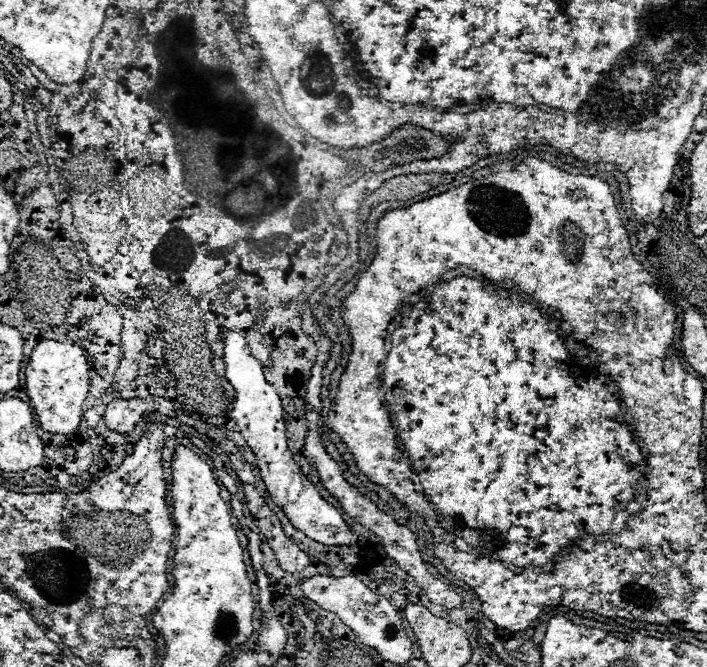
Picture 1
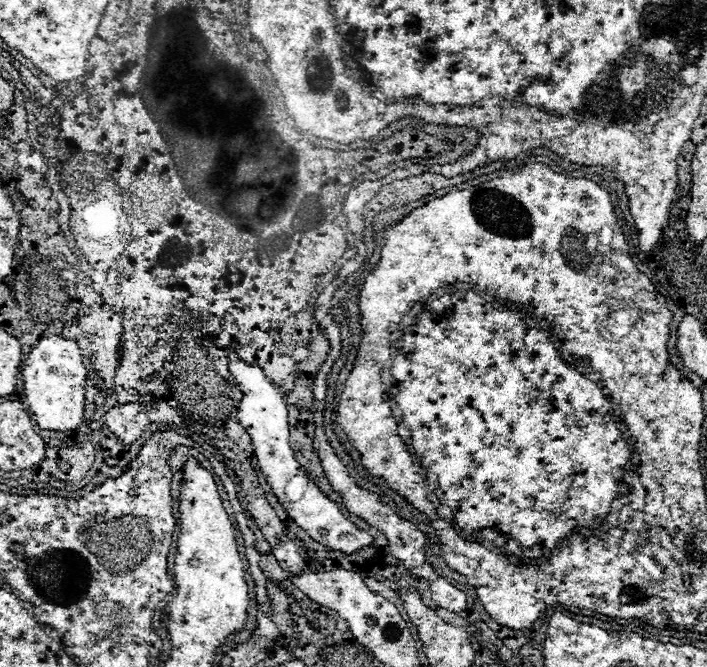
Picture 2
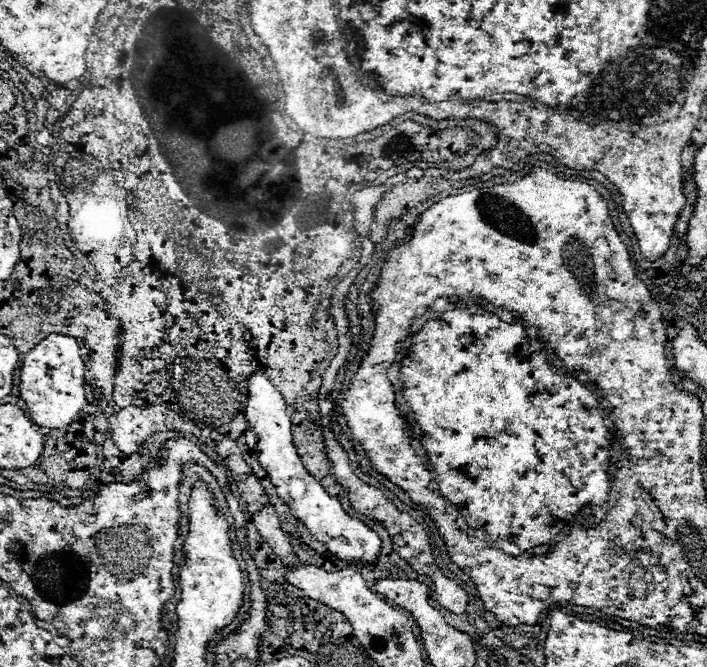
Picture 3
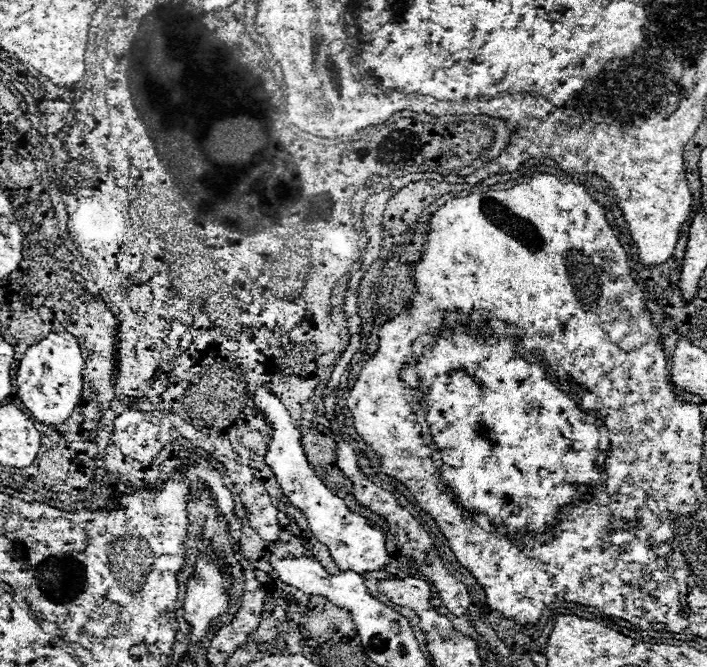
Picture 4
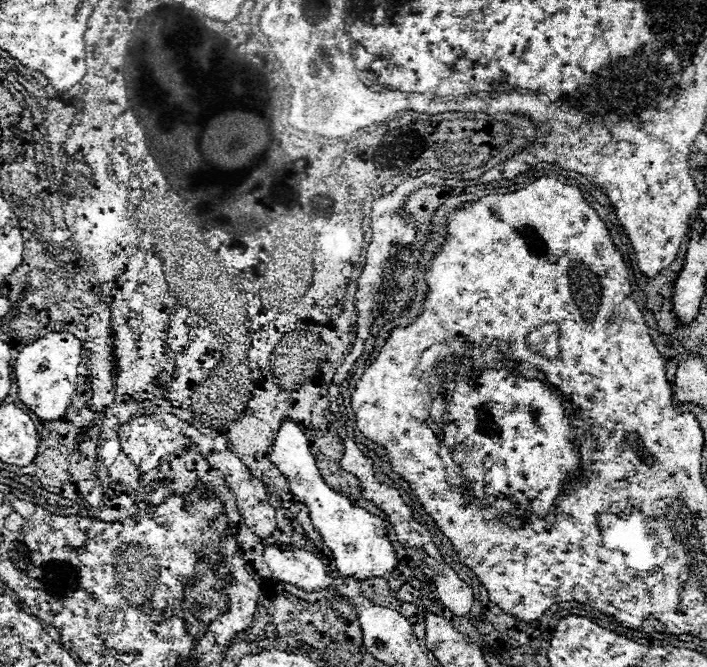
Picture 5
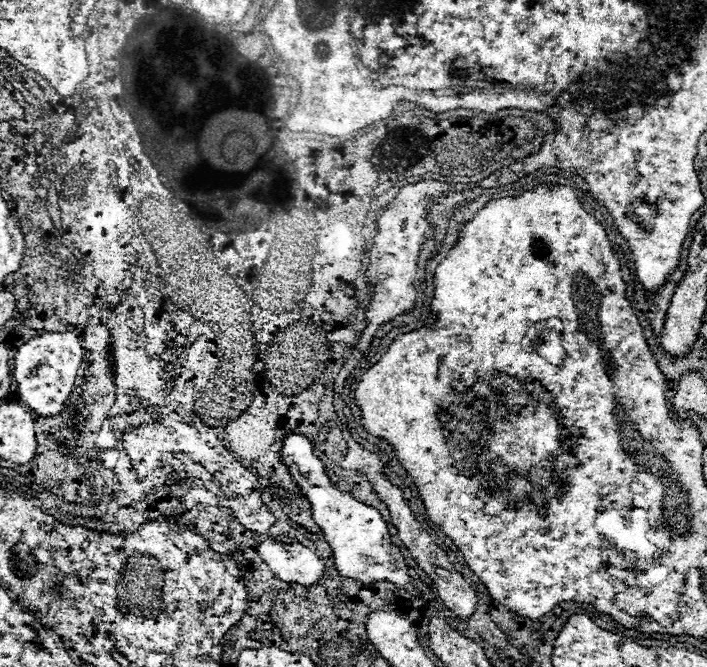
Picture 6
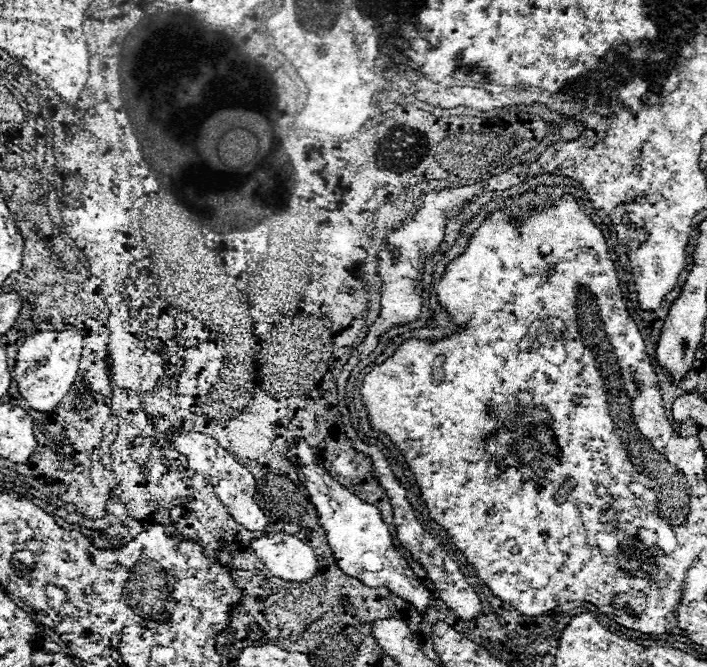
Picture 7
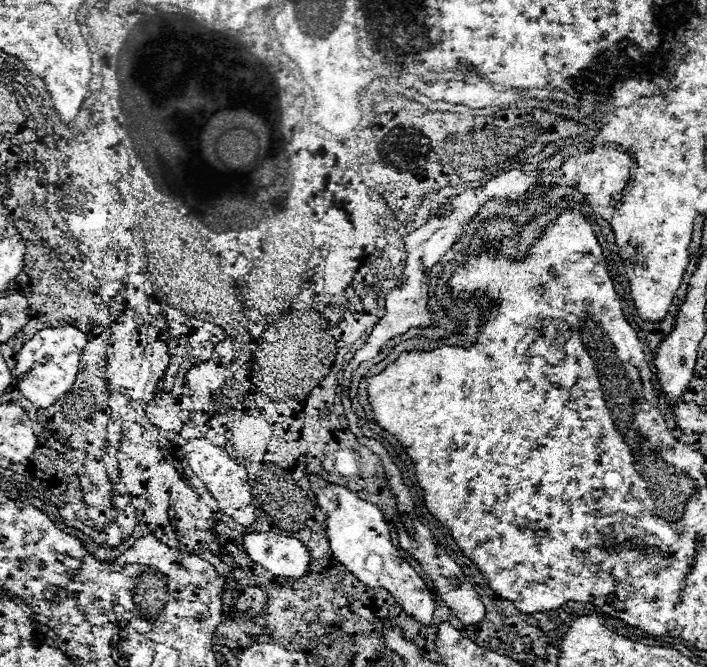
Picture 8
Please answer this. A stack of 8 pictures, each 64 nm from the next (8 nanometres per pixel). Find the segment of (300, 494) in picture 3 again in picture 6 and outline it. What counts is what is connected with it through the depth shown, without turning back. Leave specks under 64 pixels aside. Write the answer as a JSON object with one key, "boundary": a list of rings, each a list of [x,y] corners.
{"boundary":[[[288,432],[282,438],[280,460],[286,464],[290,476],[298,484],[300,492],[310,502],[312,520],[324,532],[324,538],[332,548],[334,566],[342,576],[360,580],[364,584],[372,584],[378,580],[390,580],[390,582],[398,584],[398,588],[404,588],[410,594],[418,592],[418,588],[414,586],[414,580],[408,576],[408,566],[400,554],[400,548],[396,548],[392,544],[392,538],[388,534],[388,524],[384,522],[380,512],[354,500],[348,492],[340,492],[330,482],[330,478],[326,476],[324,464],[314,456],[312,442],[306,436]]]}

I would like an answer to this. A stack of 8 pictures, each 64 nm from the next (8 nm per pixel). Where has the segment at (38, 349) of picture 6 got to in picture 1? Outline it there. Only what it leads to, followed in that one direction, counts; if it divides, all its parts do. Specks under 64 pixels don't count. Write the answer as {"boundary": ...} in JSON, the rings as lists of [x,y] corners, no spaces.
{"boundary":[[[42,340],[24,370],[30,406],[34,408],[42,430],[52,434],[72,434],[82,422],[82,404],[88,394],[88,362],[82,350],[70,342]]]}

